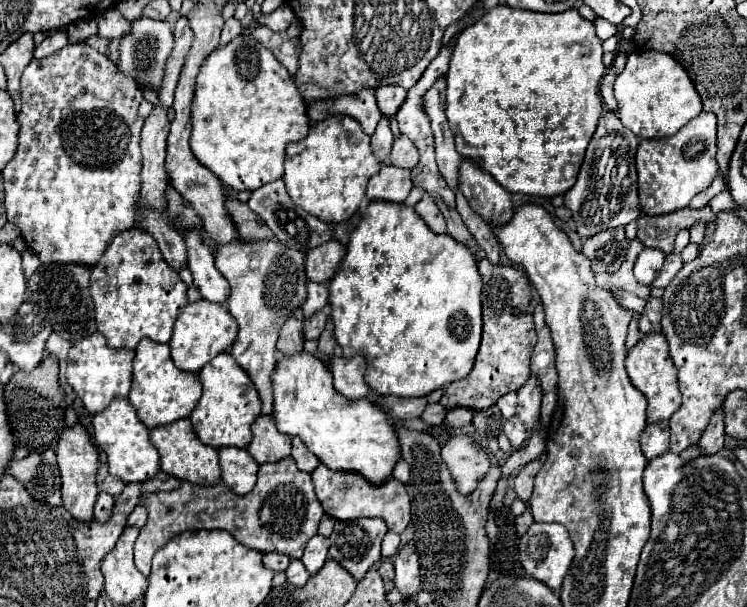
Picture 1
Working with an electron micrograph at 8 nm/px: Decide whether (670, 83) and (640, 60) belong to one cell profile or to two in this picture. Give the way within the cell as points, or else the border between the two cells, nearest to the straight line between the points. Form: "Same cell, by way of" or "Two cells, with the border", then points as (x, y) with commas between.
Same cell, by way of (661, 66)

